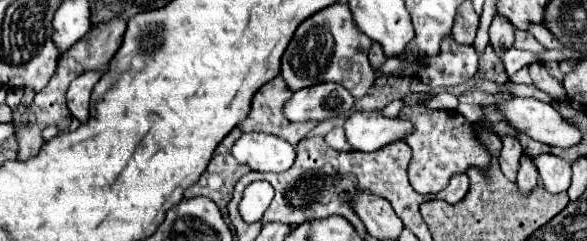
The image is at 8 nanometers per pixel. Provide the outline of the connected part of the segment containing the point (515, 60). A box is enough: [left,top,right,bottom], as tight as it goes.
[502,47,540,78]

